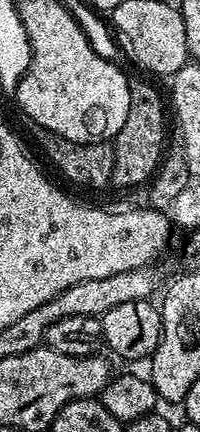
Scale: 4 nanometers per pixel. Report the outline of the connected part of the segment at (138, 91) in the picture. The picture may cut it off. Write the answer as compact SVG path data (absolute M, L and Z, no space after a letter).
M136 79L130 80L129 90L131 91L131 107L127 107L127 123L123 123L123 127L117 133L117 136L113 138L111 144L113 146L113 150L115 151L115 167L113 168L113 179L112 184L116 185L141 185L144 186L146 182L150 180L154 176L155 173L161 168L162 160L166 156L167 150L167 124L165 125L165 113L167 117L167 101L161 98L161 93L156 89L155 86L152 85L154 82L149 79L141 79L145 81L136 81Z

